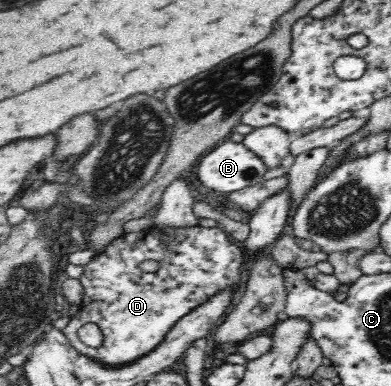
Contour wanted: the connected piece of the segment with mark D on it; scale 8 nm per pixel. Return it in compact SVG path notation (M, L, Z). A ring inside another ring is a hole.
M200 225L187 227L150 227L140 232L127 232L112 240L95 257L82 266L84 272L77 279L84 289L84 296L77 305L78 312L70 316L63 333L69 343L82 356L88 356L104 363L104 365L123 365L135 361L155 348L158 343L172 330L172 327L186 314L194 312L202 306L226 292L234 290L232 300L237 301L245 281L246 256L242 244L230 238L222 226L206 228ZM144 259L156 260L161 268L154 274L143 274L137 265ZM84 324L96 324L104 335L103 345L92 348L78 339L79 328Z

